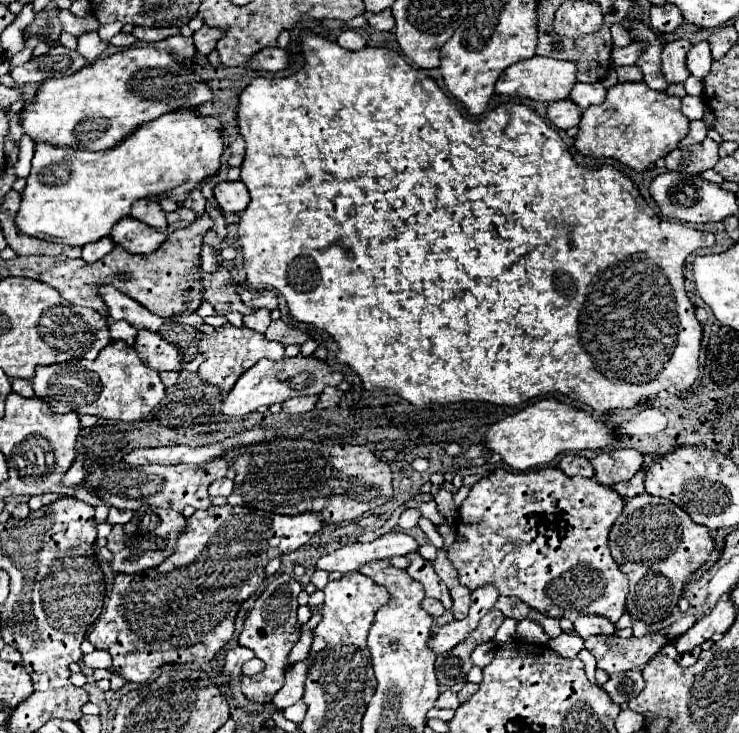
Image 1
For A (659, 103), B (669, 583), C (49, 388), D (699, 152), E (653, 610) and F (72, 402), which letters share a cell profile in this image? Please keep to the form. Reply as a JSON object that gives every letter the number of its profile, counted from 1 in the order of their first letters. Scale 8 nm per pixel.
{"A":1,"B":2,"C":3,"D":4,"E":2,"F":3}

